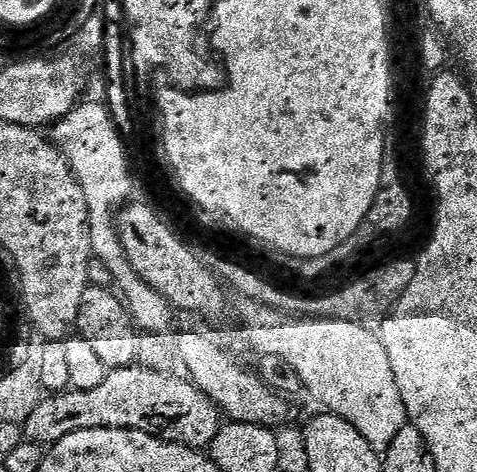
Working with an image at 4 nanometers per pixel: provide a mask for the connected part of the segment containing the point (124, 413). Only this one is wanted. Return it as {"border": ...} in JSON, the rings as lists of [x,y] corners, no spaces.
{"border":[[[135,364],[125,365],[121,369],[109,369],[105,378],[97,387],[74,389],[69,387],[64,392],[45,395],[34,404],[29,417],[23,422],[24,436],[36,441],[42,447],[52,446],[54,441],[63,439],[75,431],[84,429],[134,429],[149,433],[152,437],[162,437],[177,445],[187,445],[190,449],[204,450],[213,441],[223,424],[223,414],[207,395],[203,395],[184,376],[172,377],[172,372],[145,370]]]}

